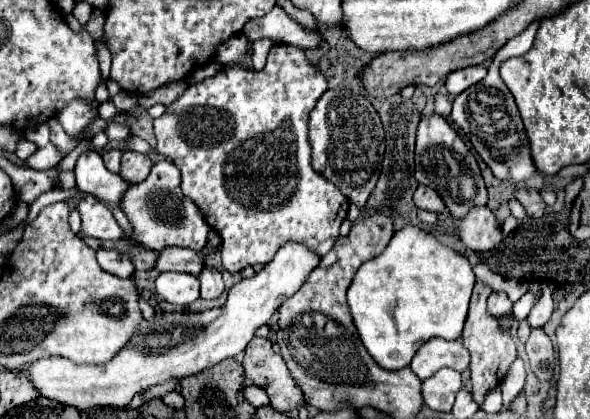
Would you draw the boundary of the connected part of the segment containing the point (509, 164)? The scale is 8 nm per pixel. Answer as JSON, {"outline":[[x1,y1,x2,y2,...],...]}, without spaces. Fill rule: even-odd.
{"outline":[[538,20,532,22,522,34,508,40,506,46,500,48,496,52,496,56,492,58,492,64,488,68,488,76,454,98,452,122,472,142,472,146,476,148,480,158,490,166,494,176,500,180,526,182,530,176,536,174,534,162,530,158,530,142,528,142,528,136,524,132,524,126,522,126,522,120,518,114,518,106,514,102,514,96,510,94,510,90,506,88,506,84,500,78,500,64,512,56,524,54,532,46,538,24,540,24]]}

